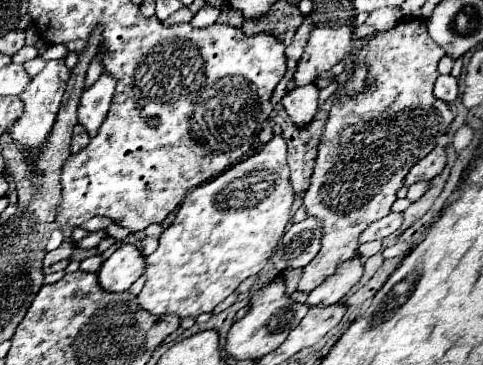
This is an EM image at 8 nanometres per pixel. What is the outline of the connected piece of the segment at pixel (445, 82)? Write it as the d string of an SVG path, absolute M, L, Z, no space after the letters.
M439 76L437 82L435 82L433 94L439 100L443 100L443 102L453 104L457 100L457 96L459 96L459 82L457 82L457 78L453 78L453 76Z

